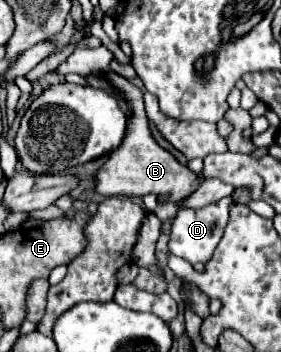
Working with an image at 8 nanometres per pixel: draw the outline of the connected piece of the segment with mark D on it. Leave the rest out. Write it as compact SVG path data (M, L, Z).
M227 196L227 198L221 198L219 202L215 204L209 204L205 208L179 208L175 218L173 218L173 224L171 224L171 234L169 234L169 252L175 254L175 256L181 256L185 258L187 262L191 264L197 264L197 262L207 262L213 254L213 250L217 248L221 236L223 236L223 230L227 226L227 220L229 220L229 206L233 204L233 198Z

